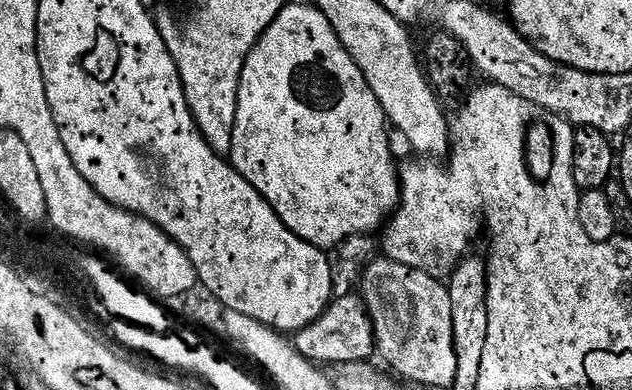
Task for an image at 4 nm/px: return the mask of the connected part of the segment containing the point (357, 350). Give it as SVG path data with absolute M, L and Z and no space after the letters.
M352 294L346 295L345 298L333 297L311 324L298 331L294 347L299 354L317 364L366 362L373 357L376 337L372 335L372 321L368 319L364 299Z

